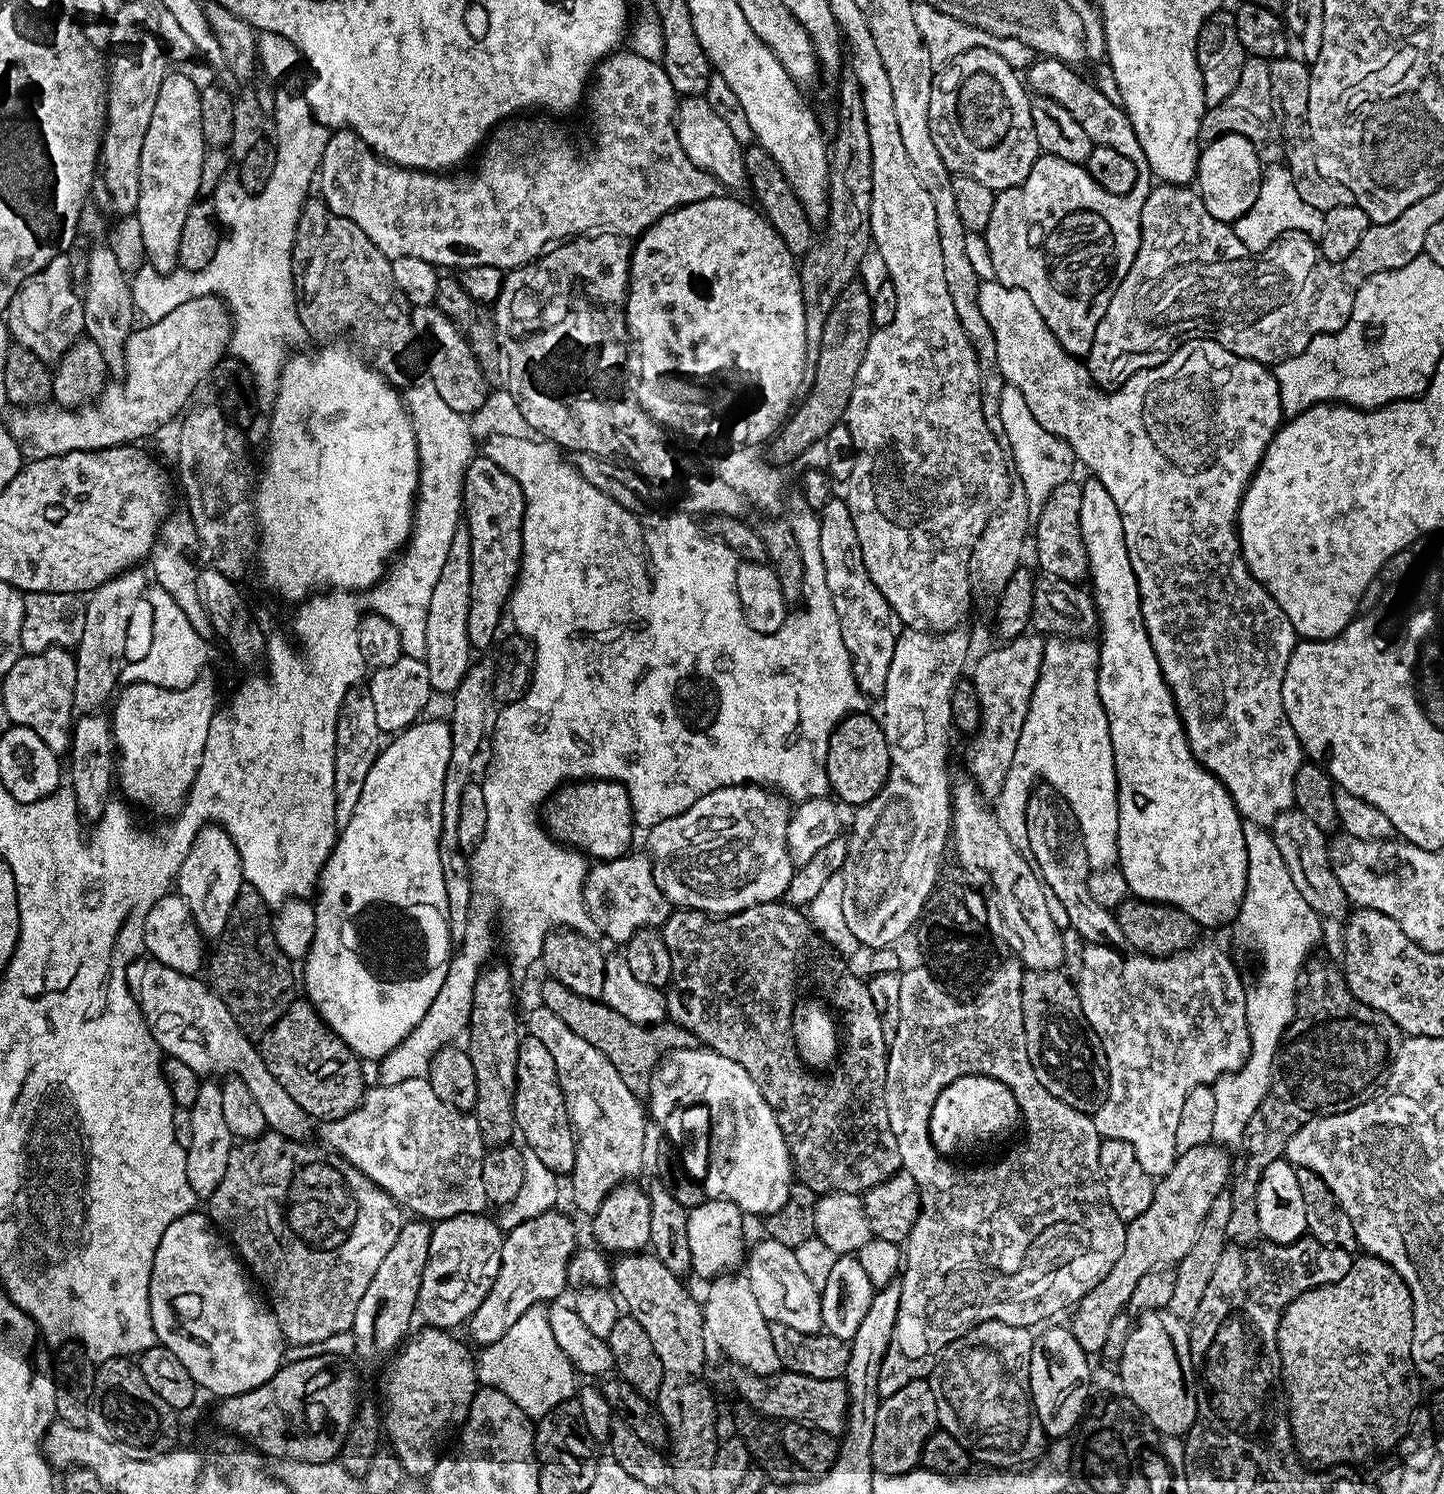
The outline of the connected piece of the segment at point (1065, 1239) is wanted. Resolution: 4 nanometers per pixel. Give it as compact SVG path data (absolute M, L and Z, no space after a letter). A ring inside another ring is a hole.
M1008 958L975 993L973 1004L959 1004L956 1001L959 999L947 991L927 967L905 967L902 971L898 1028L888 1046L884 1097L903 1171L909 1172L914 1182L918 1182L920 1213L902 1252L898 1318L876 1383L876 1394L881 1398L898 1394L898 1390L910 1382L925 1379L944 1347L966 1335L977 1324L997 1320L1006 1322L1006 1326L1031 1329L1032 1324L1040 1320L1040 1288L1044 1291L1045 1306L1060 1308L1064 1296L1079 1298L1098 1286L1098 1282L1110 1274L1110 1266L1118 1262L1118 1254L1122 1254L1126 1224L1114 1214L1104 1178L1100 1175L1098 1150L1102 1138L1095 1119L1054 1098L1054 1094L1038 1082L1038 1074L1034 1074L1034 1066L1030 1066L1020 997L1025 971L1019 960ZM963 1076L989 1076L1002 1082L1012 1091L1020 1107L1024 1141L1010 1149L1004 1160L985 1168L959 1168L951 1164L948 1161L951 1159L937 1152L928 1137L928 1119L936 1096L945 1084Z

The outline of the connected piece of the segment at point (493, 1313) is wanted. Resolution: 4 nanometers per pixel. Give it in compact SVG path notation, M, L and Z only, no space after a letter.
M551 1210L538 1214L536 1218L530 1218L518 1226L507 1229L504 1245L502 1246L500 1269L494 1278L494 1286L490 1286L490 1294L486 1294L482 1306L478 1306L478 1310L466 1324L469 1334L480 1343L480 1346L498 1342L498 1338L502 1338L502 1334L506 1334L506 1330L510 1330L510 1326L514 1326L514 1322L518 1322L518 1318L527 1308L535 1308L541 1302L544 1302L540 1300L552 1302L563 1297L560 1295L563 1294L564 1287L569 1287L567 1266L568 1260L578 1248L576 1228L558 1211Z

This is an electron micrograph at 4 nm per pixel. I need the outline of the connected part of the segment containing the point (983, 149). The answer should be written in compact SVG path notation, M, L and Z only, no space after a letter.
M974 48L958 54L935 77L928 107L928 125L934 146L937 147L938 154L942 154L942 162L946 162L949 172L978 178L978 182L994 190L1012 188L1021 184L1026 174L1030 174L1042 151L1035 138L1029 89L1025 81L1016 76L1019 76L1017 69L1011 68L1006 58L1000 56L994 48Z

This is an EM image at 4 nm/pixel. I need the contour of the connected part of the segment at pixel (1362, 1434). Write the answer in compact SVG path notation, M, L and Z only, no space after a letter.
M1367 1254L1357 1255L1353 1259L1352 1269L1341 1281L1323 1284L1320 1288L1308 1289L1300 1297L1294 1298L1285 1306L1284 1312L1281 1314L1280 1325L1277 1326L1276 1341L1280 1351L1283 1395L1286 1397L1286 1415L1288 1424L1292 1427L1292 1442L1296 1445L1296 1451L1301 1461L1312 1466L1356 1464L1359 1460L1369 1459L1368 1461L1371 1461L1381 1454L1391 1453L1388 1451L1391 1448L1393 1451L1399 1445L1401 1438L1408 1430L1409 1423L1418 1405L1421 1403L1420 1384L1422 1385L1422 1377L1416 1371L1412 1361L1413 1330L1412 1295L1406 1286L1406 1282L1402 1282L1400 1275L1389 1264L1382 1262L1377 1256Z

